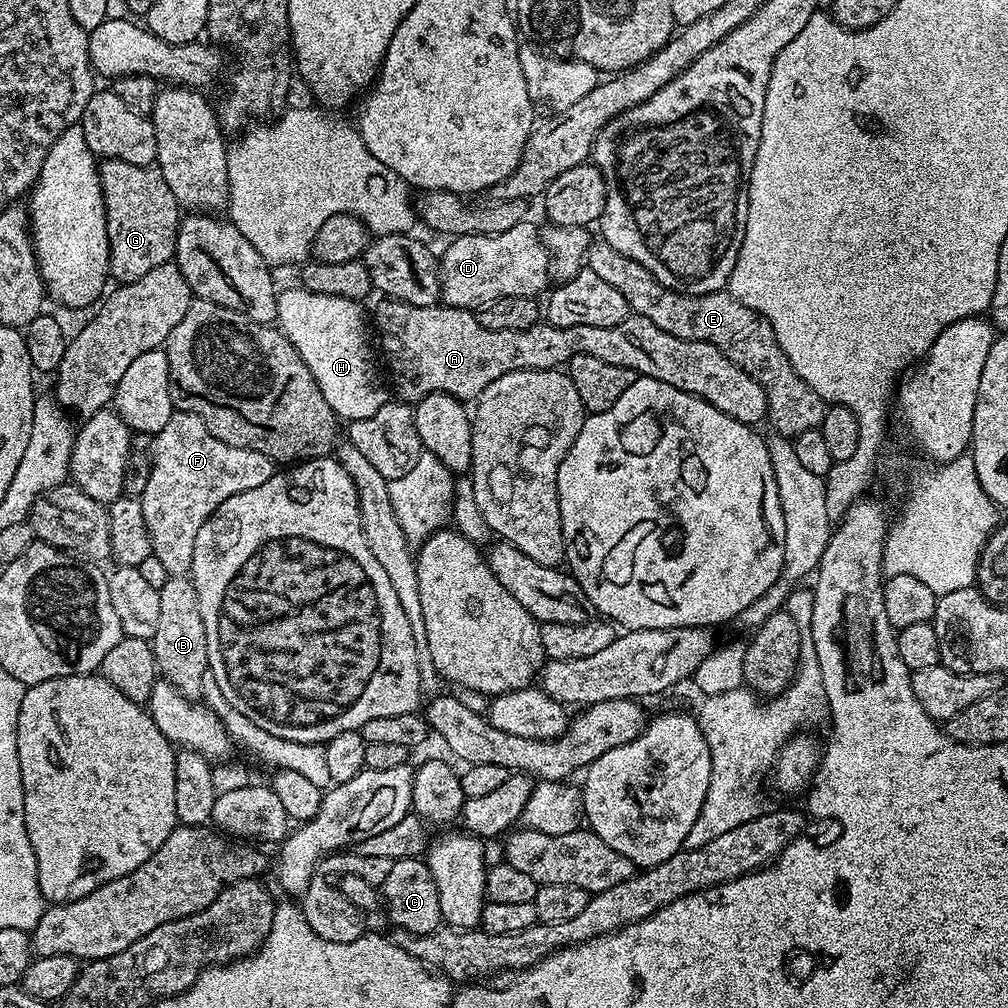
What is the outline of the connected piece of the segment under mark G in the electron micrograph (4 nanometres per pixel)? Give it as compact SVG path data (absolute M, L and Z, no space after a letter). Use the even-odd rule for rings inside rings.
M121 160L99 161L100 185L104 191L104 213L108 231L108 270L117 285L138 282L154 266L169 263L176 255L176 239L182 219L179 202L170 194L160 169Z

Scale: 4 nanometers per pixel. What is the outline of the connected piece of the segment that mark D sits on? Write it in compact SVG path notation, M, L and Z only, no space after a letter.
M532 222L513 226L511 230L493 236L483 236L478 231L469 236L457 236L449 239L447 244L444 256L442 252L439 257L440 298L449 308L475 310L486 302L494 302L494 298L507 296L536 298L540 291L543 293L549 287L548 248Z

